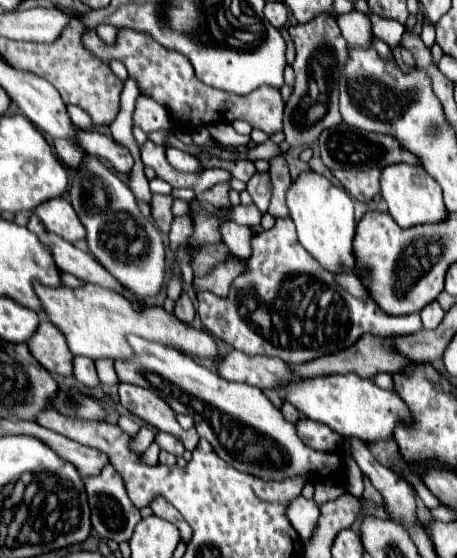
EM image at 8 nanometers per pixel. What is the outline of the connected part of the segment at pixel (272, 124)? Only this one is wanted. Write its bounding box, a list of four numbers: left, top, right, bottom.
[82,30,284,134]

